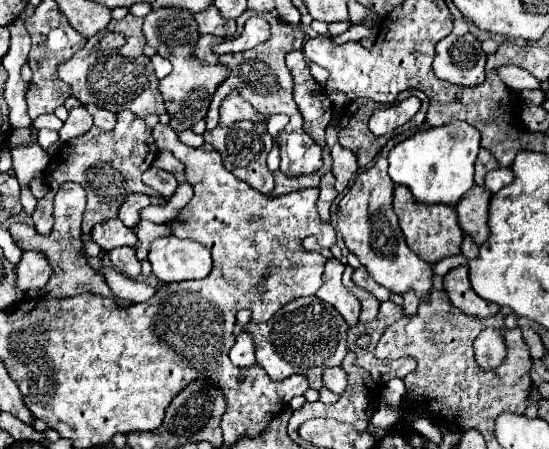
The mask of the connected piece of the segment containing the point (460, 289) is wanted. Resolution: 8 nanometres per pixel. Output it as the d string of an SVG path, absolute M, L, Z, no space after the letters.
M461 265L445 275L445 291L451 299L451 303L461 309L465 315L475 315L475 317L493 317L501 311L499 305L489 303L481 299L471 283L469 283L469 267Z

